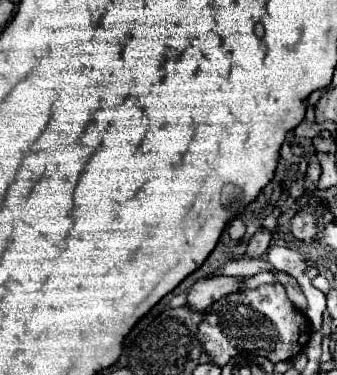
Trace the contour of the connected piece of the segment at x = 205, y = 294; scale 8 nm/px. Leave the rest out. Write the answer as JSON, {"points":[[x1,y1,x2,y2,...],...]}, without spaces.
{"points":[[205,277,191,285,191,289,187,291,185,307,203,313,213,301,239,289,239,277]]}

